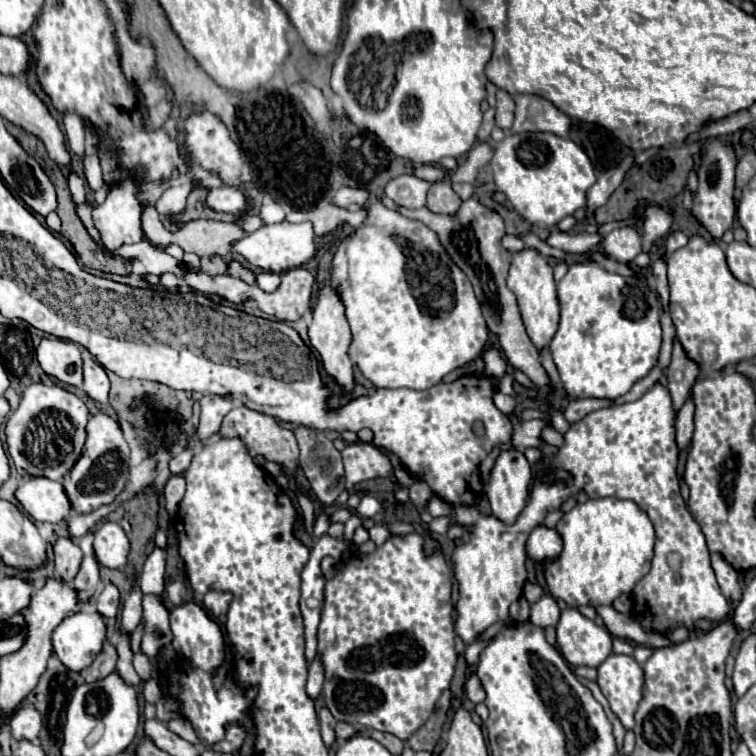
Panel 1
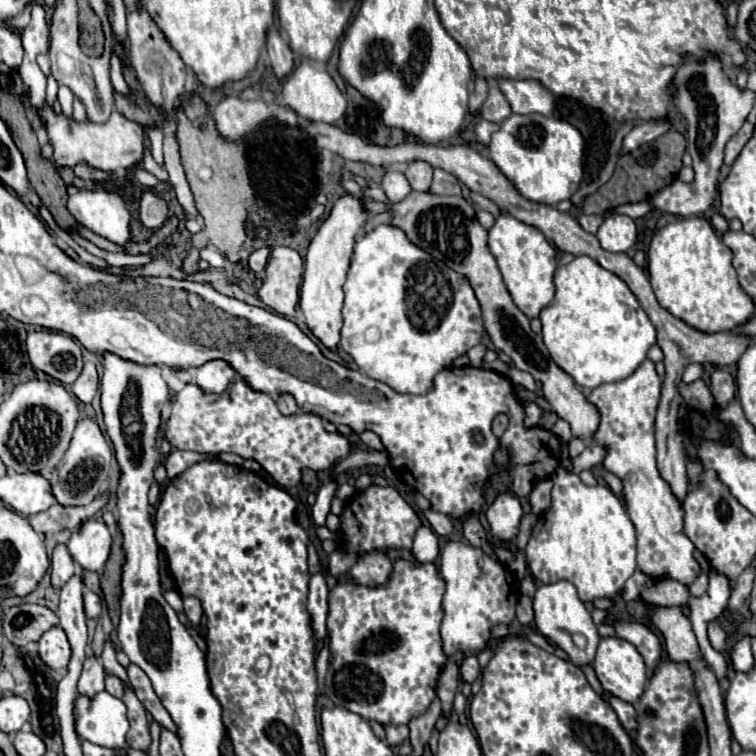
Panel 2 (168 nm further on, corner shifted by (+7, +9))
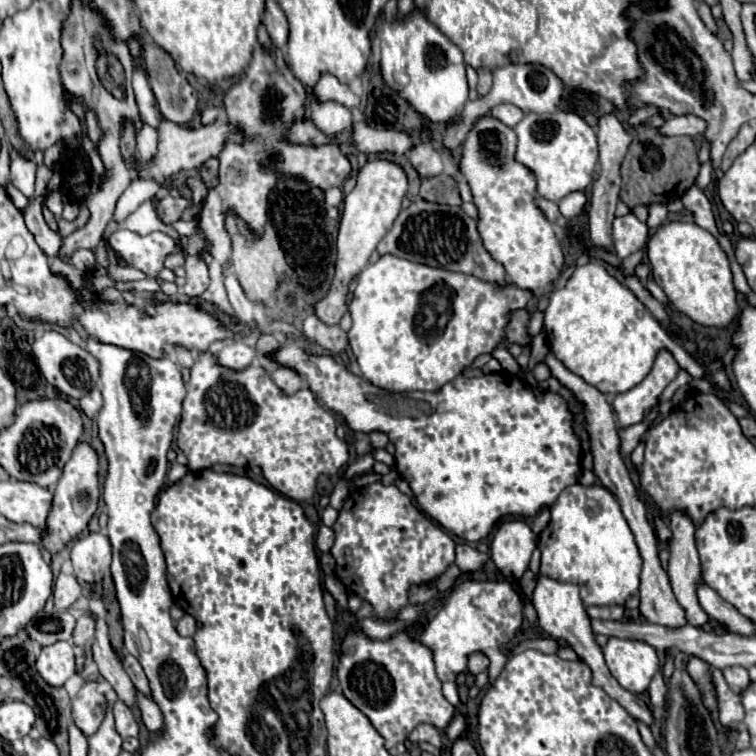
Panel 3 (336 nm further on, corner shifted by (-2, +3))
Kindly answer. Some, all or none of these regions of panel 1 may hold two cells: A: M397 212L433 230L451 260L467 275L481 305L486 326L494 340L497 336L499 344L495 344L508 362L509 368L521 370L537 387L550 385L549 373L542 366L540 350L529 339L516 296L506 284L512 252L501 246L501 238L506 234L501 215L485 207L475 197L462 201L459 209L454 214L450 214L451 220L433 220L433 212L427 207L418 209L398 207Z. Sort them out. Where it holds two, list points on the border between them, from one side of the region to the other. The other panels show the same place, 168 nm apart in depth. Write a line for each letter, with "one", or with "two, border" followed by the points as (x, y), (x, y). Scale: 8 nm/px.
A: one

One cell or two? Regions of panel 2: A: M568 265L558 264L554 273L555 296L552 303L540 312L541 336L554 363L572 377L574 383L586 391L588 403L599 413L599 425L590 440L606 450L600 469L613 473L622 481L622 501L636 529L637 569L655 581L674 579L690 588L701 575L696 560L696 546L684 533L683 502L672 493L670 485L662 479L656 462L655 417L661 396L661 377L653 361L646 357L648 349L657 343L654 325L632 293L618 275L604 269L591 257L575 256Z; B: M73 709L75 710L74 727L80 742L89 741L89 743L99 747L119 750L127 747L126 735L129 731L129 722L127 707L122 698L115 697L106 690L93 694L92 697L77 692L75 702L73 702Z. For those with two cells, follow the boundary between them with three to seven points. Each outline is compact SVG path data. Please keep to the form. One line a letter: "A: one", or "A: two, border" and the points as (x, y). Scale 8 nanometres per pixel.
A: two, border (647, 358), (629, 375), (620, 380), (600, 384), (587, 392)
B: one

